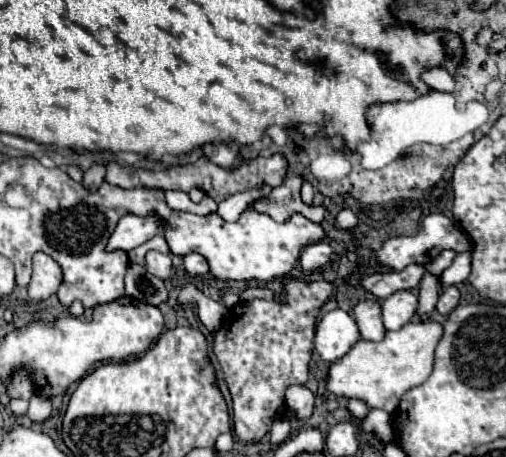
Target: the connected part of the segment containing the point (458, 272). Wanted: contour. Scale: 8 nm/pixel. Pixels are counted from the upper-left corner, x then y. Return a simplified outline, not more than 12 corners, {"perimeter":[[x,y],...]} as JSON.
{"perimeter":[[470,251],[460,253],[442,273],[444,285],[468,279]]}

